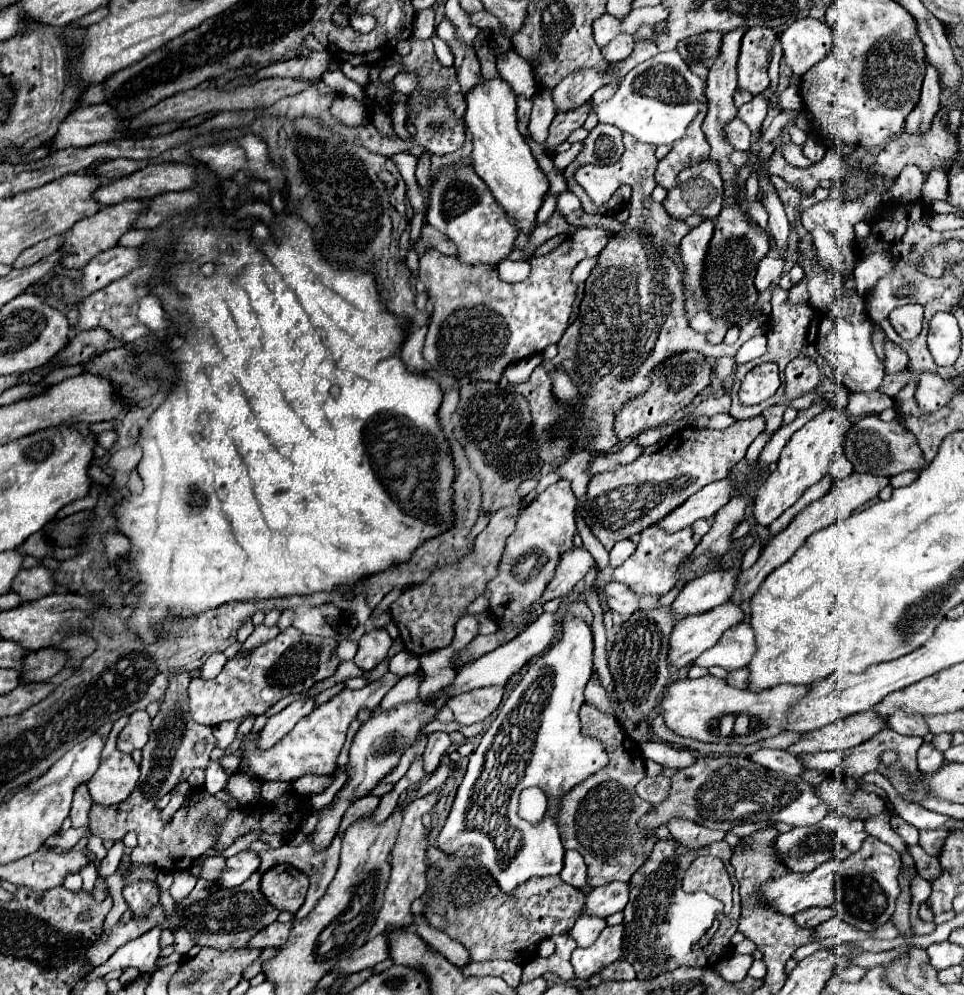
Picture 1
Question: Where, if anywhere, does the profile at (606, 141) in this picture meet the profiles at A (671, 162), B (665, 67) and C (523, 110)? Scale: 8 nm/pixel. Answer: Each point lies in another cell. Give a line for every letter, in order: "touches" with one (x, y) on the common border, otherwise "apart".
A: apart
B: touches (611, 124)
C: apart

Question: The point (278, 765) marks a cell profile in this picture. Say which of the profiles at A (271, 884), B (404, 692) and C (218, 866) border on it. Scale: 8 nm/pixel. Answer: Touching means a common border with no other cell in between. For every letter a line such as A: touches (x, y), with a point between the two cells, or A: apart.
A: apart
B: touches (387, 692)
C: apart

